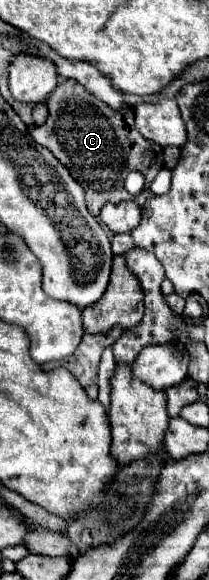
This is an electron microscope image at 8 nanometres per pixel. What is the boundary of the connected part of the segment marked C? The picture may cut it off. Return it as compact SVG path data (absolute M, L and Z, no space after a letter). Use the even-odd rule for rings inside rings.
M68 79L66 83L58 85L56 91L50 95L50 101L48 101L48 109L50 109L50 117L44 125L32 125L28 131L30 135L34 137L36 143L48 147L54 157L64 165L68 167L68 171L72 173L72 177L84 187L86 191L86 205L88 205L88 211L92 215L98 215L100 213L100 207L104 203L120 203L120 201L130 201L132 195L124 189L124 177L130 173L130 171L140 171L144 177L146 177L146 187L154 181L158 169L164 167L164 161L162 161L162 147L158 143L150 143L142 137L142 149L134 149L134 141L130 141L130 123L126 119L126 113L130 111L128 107L122 107L120 111L112 109L110 105L106 105L104 101L98 101L94 95L90 95L80 83ZM112 173L118 175L118 179L112 183Z

